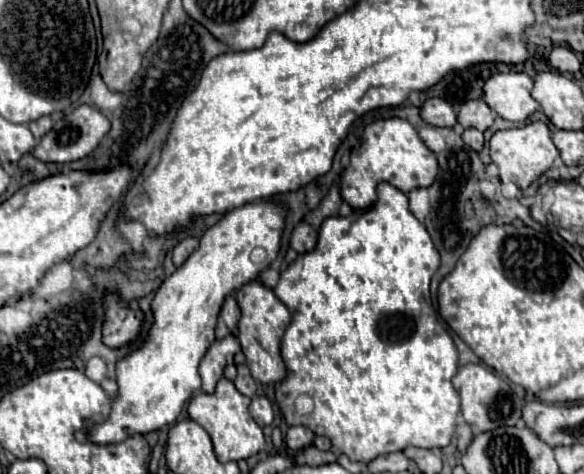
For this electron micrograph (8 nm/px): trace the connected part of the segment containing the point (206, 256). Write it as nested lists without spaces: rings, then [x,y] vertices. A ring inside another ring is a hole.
[[[251,202],[223,214],[223,218],[203,234],[199,248],[159,286],[153,298],[155,324],[147,342],[117,364],[119,396],[113,400],[111,416],[89,434],[79,434],[79,440],[111,444],[135,432],[147,434],[159,430],[177,420],[185,402],[201,388],[197,368],[207,348],[215,342],[215,324],[225,298],[255,280],[259,272],[277,258],[287,212],[289,208],[283,202]],[[255,248],[265,248],[267,260],[263,264],[251,262],[249,256]]]

